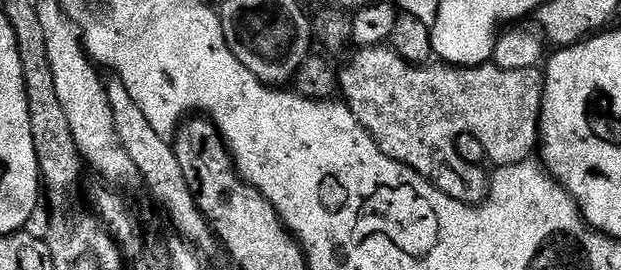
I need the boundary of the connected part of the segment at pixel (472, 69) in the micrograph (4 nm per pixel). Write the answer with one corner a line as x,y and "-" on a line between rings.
389,45
381,46
363,46
357,51
358,55
343,68
342,74
337,75
336,82
340,87
341,97
346,103
346,107
350,109
356,116
356,120
360,120
360,124
372,136
372,140
376,140
376,144
384,153
392,160
396,160
400,164
404,164
408,168
412,168
421,178
427,178
429,182
435,186
440,192
444,192
444,196
452,196
452,200
460,200
469,206
476,206
479,202
485,202
488,197
488,174
482,166
473,166
464,160
460,160
460,156
456,152
454,142
461,134
474,134
476,140
480,140
480,144
484,144
484,152
487,159
493,163
495,167
507,166
508,164
520,164
527,161
531,157
530,154
539,149
540,139
538,136
538,125
540,124
540,116
542,115
542,97
544,96
544,74
541,69
535,68
522,71
505,71
493,64
484,66
447,66
445,62
437,60
431,61
429,64
420,66
411,66
400,57
396,51
390,49

